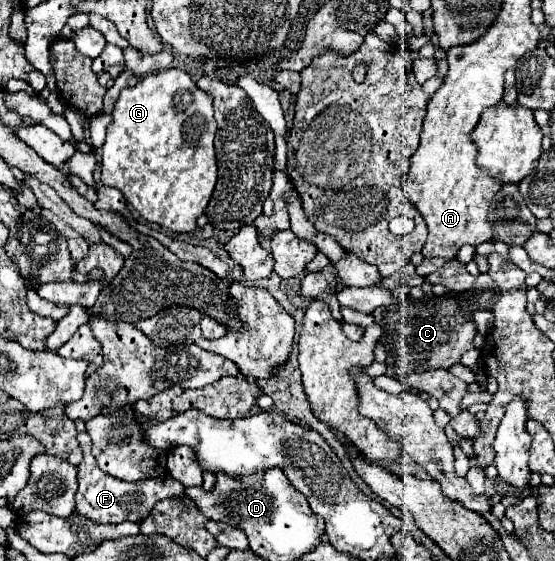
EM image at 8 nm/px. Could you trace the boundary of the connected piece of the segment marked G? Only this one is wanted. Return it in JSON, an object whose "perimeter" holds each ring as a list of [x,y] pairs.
{"perimeter":[[[179,68],[161,70],[141,78],[133,88],[121,90],[113,124],[107,126],[107,138],[101,148],[101,182],[121,190],[125,200],[149,222],[165,226],[171,232],[193,232],[197,218],[207,208],[217,182],[217,162],[213,138],[217,122],[213,118],[213,98],[197,90],[191,76]]]}

